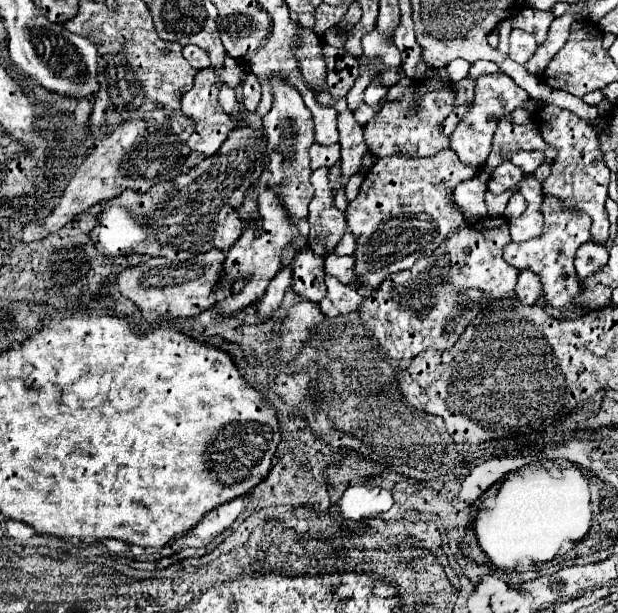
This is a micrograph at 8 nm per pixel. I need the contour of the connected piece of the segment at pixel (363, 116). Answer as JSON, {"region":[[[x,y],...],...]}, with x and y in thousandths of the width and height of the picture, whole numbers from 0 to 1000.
{"region":[[[589,168],[589,171],[583,171],[583,178],[573,181],[573,191],[579,191],[579,201],[583,201],[583,204],[592,204],[612,181],[615,181],[615,171],[599,175],[599,171]]]}

